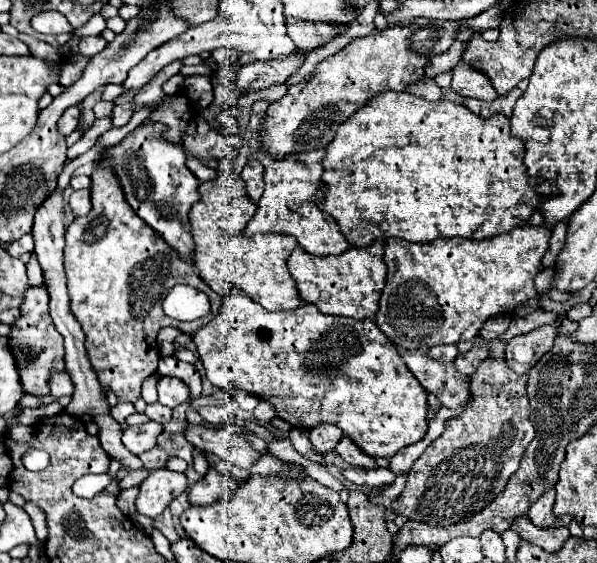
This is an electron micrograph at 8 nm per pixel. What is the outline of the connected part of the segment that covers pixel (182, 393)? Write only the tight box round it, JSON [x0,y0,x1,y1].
[157,377,189,409]

